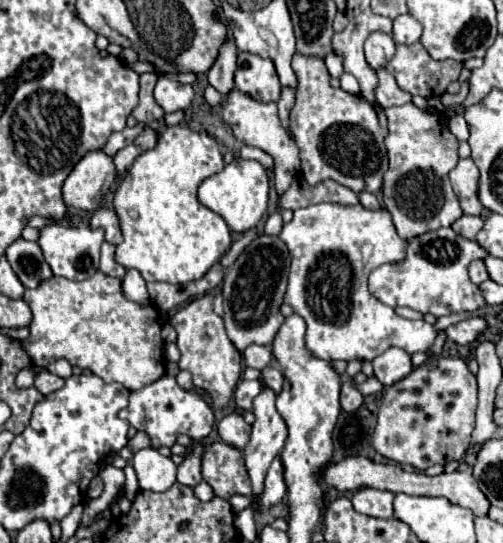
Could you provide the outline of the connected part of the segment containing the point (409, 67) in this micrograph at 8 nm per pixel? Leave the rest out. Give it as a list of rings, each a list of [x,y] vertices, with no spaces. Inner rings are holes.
[[[415,42],[415,44],[399,44],[397,46],[397,52],[395,56],[389,60],[387,64],[387,70],[395,76],[397,84],[401,90],[413,94],[413,96],[423,96],[423,98],[431,98],[431,96],[441,96],[445,94],[447,86],[451,82],[455,82],[459,78],[459,72],[461,72],[463,64],[461,62],[455,62],[455,60],[433,60],[429,56],[429,52],[423,48],[421,42]]]

